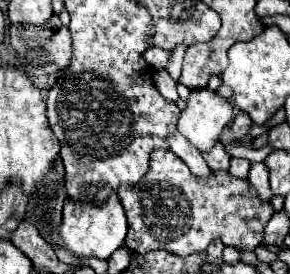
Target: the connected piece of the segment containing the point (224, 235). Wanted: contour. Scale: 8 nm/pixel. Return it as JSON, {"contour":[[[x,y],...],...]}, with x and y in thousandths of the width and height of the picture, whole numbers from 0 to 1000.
{"contour":[[[534,551],[514,624],[459,682],[403,697],[445,807],[431,894],[466,923],[541,909],[603,931],[707,916],[714,894],[762,865],[776,894],[872,916],[907,872],[907,828],[934,799],[928,734],[893,734],[879,690],[790,631],[728,631],[714,661],[679,653],[597,551]]]}

